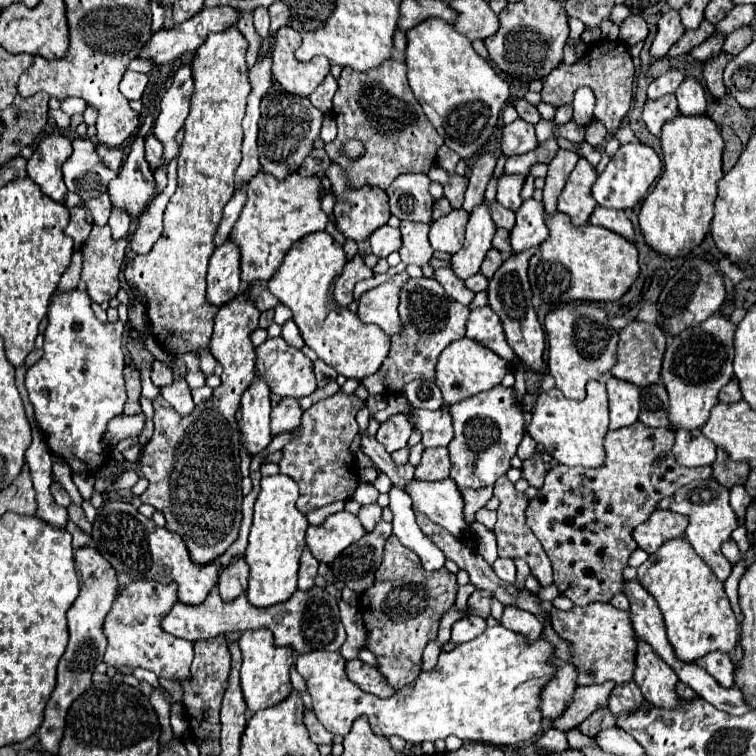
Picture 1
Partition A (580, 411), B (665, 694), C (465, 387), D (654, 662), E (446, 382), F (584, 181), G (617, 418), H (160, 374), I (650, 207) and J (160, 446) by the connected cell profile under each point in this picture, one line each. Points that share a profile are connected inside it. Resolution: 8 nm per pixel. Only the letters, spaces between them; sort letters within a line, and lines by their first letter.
A
B D
C E
F
G
H
I
J

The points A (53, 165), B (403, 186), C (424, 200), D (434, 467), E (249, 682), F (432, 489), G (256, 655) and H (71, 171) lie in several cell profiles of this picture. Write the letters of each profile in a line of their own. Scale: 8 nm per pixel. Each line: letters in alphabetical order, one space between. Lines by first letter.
A
B C
D
E G
F
H

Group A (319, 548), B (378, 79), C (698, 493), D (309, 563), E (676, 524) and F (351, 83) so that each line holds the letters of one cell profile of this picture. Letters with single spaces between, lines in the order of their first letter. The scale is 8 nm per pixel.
A
B F
C
D
E

